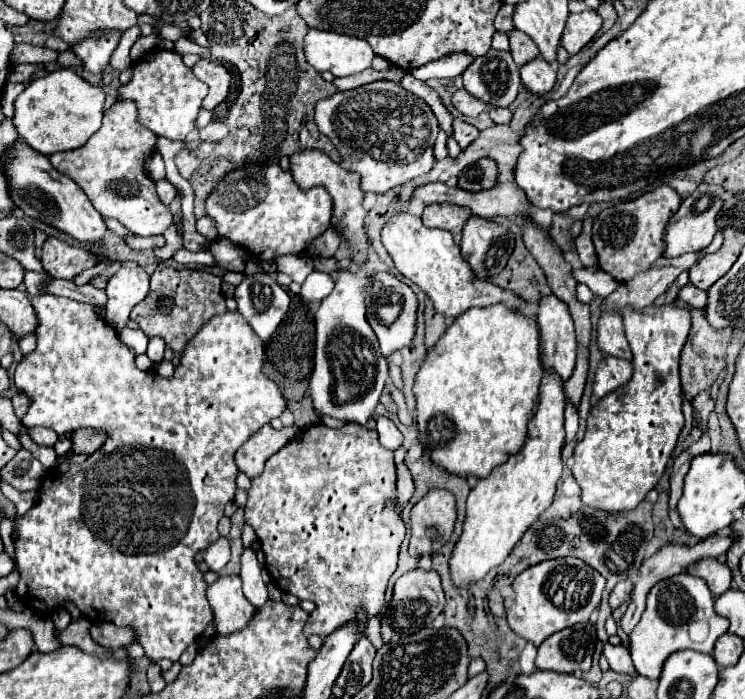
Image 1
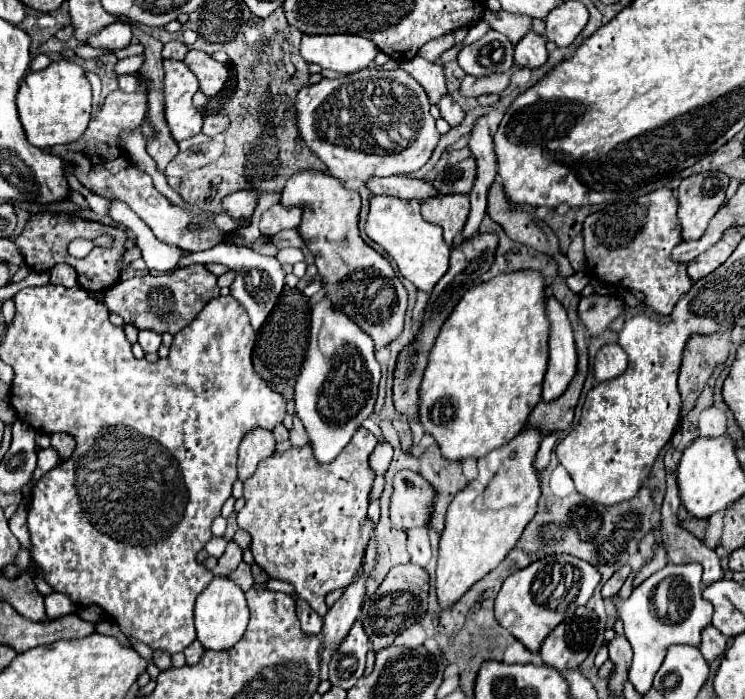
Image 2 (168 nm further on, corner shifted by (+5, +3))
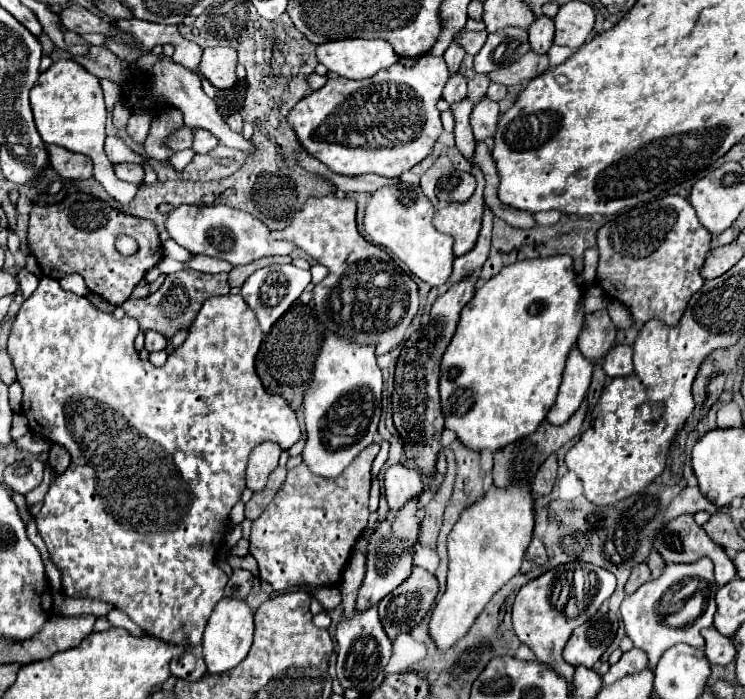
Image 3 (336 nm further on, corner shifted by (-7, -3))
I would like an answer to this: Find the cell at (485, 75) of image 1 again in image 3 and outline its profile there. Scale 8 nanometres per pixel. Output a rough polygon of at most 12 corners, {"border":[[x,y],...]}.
{"border":[[516,27],[488,35],[474,57],[474,71],[508,67],[530,49]]}

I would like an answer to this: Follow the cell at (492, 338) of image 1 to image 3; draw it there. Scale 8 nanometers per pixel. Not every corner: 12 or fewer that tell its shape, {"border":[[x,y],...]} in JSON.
{"border":[[568,255],[518,261],[462,309],[444,427],[532,435],[582,321]]}

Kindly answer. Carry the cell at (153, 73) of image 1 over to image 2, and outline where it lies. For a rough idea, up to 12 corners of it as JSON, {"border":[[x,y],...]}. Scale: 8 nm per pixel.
{"border":[[164,61],[166,121],[176,141],[202,131],[192,105],[198,79],[182,61]]}

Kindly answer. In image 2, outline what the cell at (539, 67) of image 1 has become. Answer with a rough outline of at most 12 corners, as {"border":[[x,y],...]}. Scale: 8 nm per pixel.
{"border":[[534,31],[516,43],[514,63],[540,67],[548,59],[546,39]]}

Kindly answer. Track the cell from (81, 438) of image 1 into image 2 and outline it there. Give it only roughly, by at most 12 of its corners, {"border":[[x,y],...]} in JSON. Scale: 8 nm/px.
{"border":[[66,433],[52,435],[52,449],[62,461],[72,455],[76,443]]}

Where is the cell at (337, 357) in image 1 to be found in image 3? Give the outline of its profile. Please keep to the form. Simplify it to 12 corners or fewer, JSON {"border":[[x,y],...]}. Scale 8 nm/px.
{"border":[[326,333],[304,393],[312,473],[338,477],[376,435],[372,345]]}

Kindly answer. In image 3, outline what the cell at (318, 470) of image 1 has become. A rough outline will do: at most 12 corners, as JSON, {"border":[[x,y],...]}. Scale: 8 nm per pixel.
{"border":[[368,445],[336,479],[304,463],[252,521],[274,591],[330,587],[368,527]]}

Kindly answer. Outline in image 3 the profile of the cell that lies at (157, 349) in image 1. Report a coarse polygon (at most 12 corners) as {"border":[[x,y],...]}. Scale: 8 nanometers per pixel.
{"border":[[146,331],[146,349],[164,351],[168,339],[156,331]]}

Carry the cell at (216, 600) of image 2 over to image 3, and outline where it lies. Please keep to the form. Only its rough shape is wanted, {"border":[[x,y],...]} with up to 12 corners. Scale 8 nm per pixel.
{"border":[[222,597],[202,641],[208,673],[236,667],[254,637],[254,611]]}

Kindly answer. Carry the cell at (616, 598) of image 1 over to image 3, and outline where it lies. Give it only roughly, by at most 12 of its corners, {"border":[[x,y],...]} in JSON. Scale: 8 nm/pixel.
{"border":[[646,563],[636,565],[630,573],[626,595],[634,593],[650,579]]}

